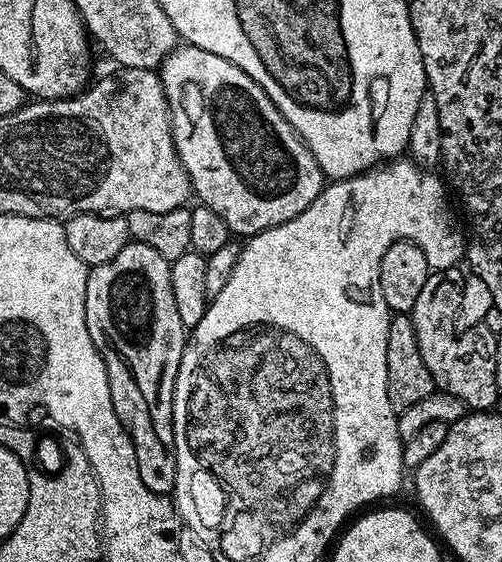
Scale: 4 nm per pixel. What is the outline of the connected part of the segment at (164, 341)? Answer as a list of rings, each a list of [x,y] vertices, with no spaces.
[[[130,240],[129,244],[123,247],[123,251],[119,251],[119,255],[115,255],[115,259],[111,259],[102,265],[94,265],[89,270],[89,278],[87,279],[87,291],[85,292],[85,318],[87,319],[87,331],[91,335],[91,339],[95,343],[95,347],[100,351],[101,358],[105,364],[107,371],[107,383],[111,389],[111,403],[115,407],[115,415],[121,420],[121,428],[129,435],[129,443],[133,447],[133,454],[137,460],[139,475],[142,477],[146,487],[156,493],[164,494],[168,492],[173,485],[173,423],[170,402],[161,394],[161,384],[165,381],[165,368],[169,365],[169,333],[163,329],[161,325],[161,309],[157,305],[148,305],[149,297],[145,293],[161,293],[164,289],[170,288],[169,283],[169,267],[170,262],[166,261],[163,255],[159,255],[159,251],[155,251],[155,247],[147,247],[141,241]]]

